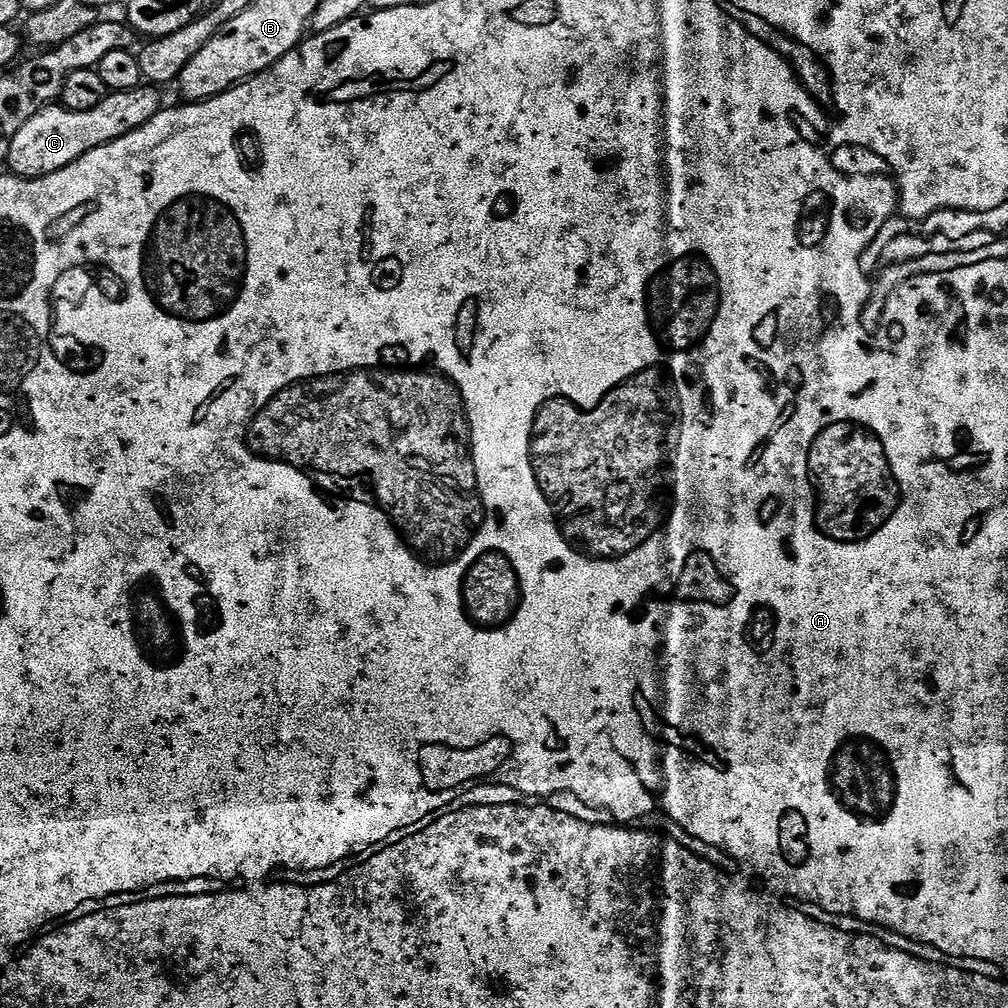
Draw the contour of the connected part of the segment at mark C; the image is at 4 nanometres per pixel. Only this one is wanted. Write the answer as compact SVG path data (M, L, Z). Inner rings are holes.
M141 86L125 92L109 91L106 99L98 102L94 110L72 112L63 106L43 108L30 118L30 122L26 122L26 126L22 126L22 130L18 130L18 134L14 134L14 142L10 142L7 171L13 176L33 180L70 166L70 162L82 158L82 154L114 142L138 130L138 126L146 126L150 118L162 111L160 92L161 89L156 86Z

